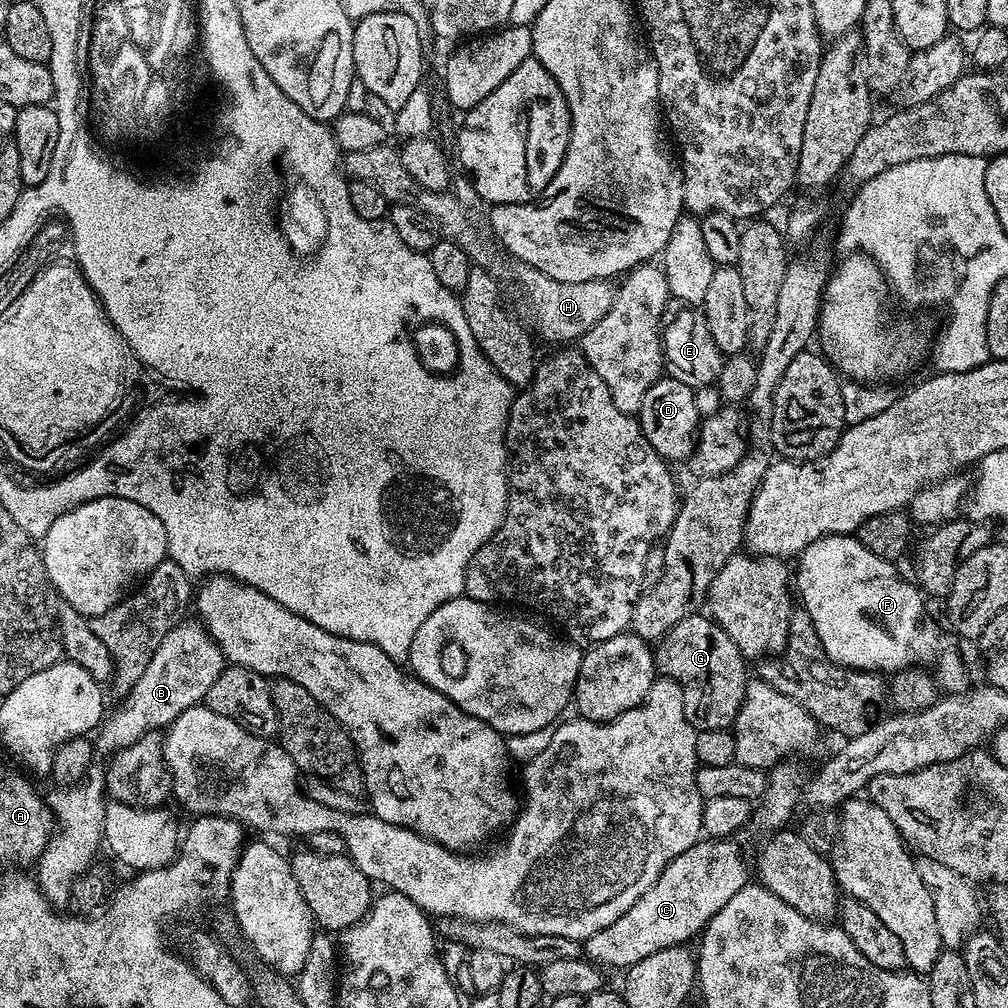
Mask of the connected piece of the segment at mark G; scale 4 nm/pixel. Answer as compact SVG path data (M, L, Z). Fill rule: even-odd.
M689 614L682 618L655 645L656 667L661 677L680 685L682 702L686 710L686 722L697 732L731 729L736 723L740 704L750 673L744 669L746 657L730 642L730 634L722 630L707 615Z

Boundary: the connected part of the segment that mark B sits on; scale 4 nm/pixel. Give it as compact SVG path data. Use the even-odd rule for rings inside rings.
M177 623L170 634L162 638L162 646L158 646L154 658L150 658L150 666L146 666L142 678L138 678L131 692L123 697L121 704L124 705L113 712L111 709L103 717L94 736L97 753L115 753L130 747L147 732L167 729L183 712L197 707L203 701L206 690L214 686L214 678L218 678L226 666L224 652L199 623L184 623Z

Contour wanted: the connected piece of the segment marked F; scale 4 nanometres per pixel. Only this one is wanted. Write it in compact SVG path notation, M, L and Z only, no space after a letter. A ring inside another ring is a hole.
M852 534L823 536L821 540L815 540L800 553L798 563L800 569L797 572L795 569L794 584L798 589L799 599L800 596L804 599L804 608L812 619L812 628L824 647L823 655L831 663L877 674L891 674L901 672L903 668L936 664L934 676L945 693L963 693L969 690L968 672L964 669L955 646L944 637L943 630L934 621L928 620L924 613L925 597L921 589L915 583L907 584L896 573L895 563L878 558L878 554L870 554L870 550L866 550L866 546L862 546Z

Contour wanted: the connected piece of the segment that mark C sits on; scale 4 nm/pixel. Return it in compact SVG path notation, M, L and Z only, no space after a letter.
M736 838L697 840L690 850L678 854L678 858L665 866L646 894L642 894L618 922L589 938L587 959L600 966L613 964L619 970L627 970L658 950L687 945L687 940L691 936L699 937L714 914L749 883L748 868L750 872L749 861L748 864L744 861L744 848Z

